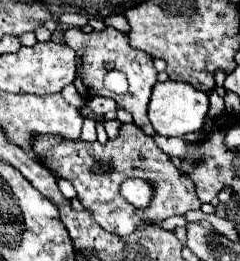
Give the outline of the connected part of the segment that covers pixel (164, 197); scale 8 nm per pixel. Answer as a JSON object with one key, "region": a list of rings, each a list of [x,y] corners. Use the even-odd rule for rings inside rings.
{"region":[[[123,123],[119,135],[109,139],[105,145],[83,139],[61,139],[59,135],[37,135],[37,139],[33,139],[33,151],[41,155],[41,163],[49,171],[67,179],[77,189],[79,201],[109,233],[129,235],[141,225],[157,223],[173,215],[185,215],[187,211],[201,207],[201,201],[195,193],[195,183],[187,175],[181,175],[171,159],[157,147],[157,143],[143,135],[135,123]],[[129,177],[139,177],[153,185],[151,207],[139,209],[121,197],[119,187]]]}

